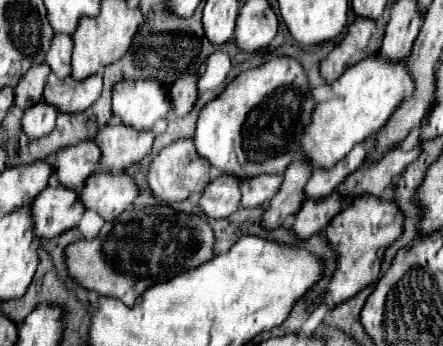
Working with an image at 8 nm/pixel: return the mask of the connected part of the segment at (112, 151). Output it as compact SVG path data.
M114 117L94 135L94 143L100 147L100 167L104 171L122 171L150 153L154 133L142 133L122 125Z

